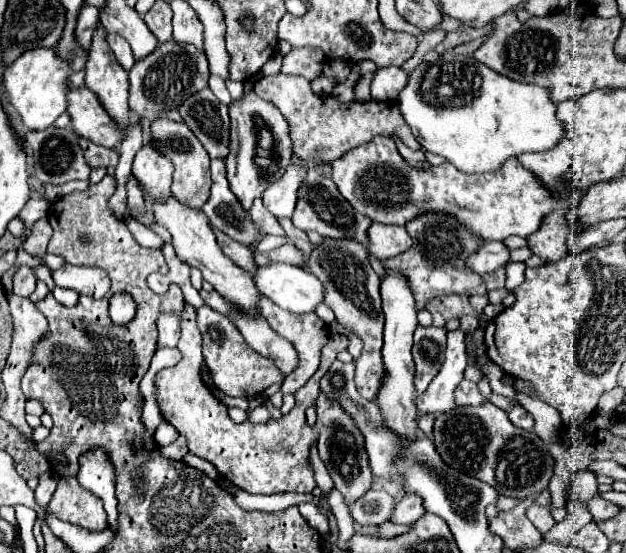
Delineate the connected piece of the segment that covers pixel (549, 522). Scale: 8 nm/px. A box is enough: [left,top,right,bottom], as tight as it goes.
[527,507,555,535]

